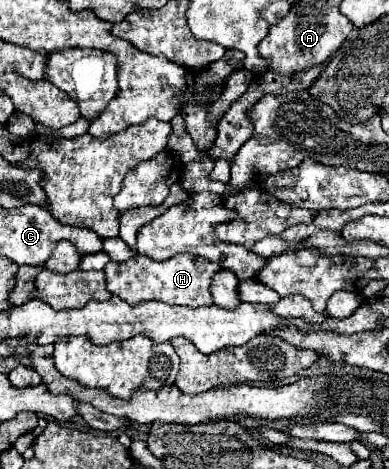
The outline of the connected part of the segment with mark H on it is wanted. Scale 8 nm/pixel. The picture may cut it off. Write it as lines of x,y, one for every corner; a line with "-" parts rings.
176,254
162,262
156,262
148,256
134,256
126,262
108,262
104,274
106,274
108,290
132,306
148,300
158,300
176,306
200,308
200,306
212,306
210,284
212,284
212,276
218,270
220,264
216,262
192,254

